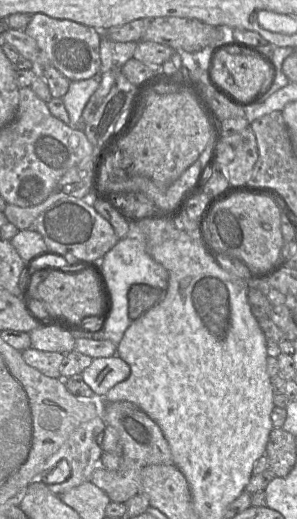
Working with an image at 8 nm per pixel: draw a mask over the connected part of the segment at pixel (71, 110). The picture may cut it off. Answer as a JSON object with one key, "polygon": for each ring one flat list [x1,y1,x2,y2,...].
{"polygon":[[101,74,84,80,70,81,67,93,62,97,62,102,69,115,69,126,73,129,80,128,82,111,91,95,97,90]]}

